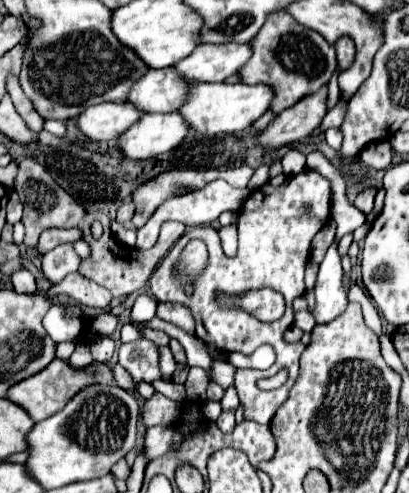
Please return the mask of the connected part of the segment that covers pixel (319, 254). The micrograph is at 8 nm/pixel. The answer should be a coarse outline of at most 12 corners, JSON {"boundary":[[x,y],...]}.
{"boundary":[[329,220],[313,238],[311,258],[319,264],[335,238],[335,222]]}

